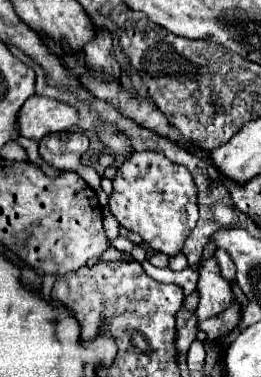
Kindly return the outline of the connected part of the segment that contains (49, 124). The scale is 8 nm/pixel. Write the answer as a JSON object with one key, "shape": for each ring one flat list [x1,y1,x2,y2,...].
{"shape":[[30,96,20,110,20,134,32,140,42,140,54,132,66,132,78,122,78,110,54,98]]}

